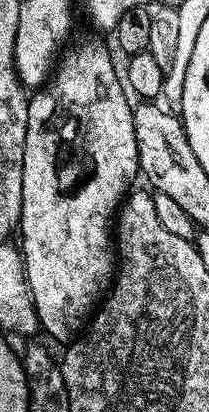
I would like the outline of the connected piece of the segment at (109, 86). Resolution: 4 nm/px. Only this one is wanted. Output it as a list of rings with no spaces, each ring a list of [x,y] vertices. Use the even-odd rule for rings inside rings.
[[[83,43],[80,47],[73,48],[67,56],[65,55],[62,56],[50,82],[42,89],[36,90],[30,96],[27,105],[29,121],[27,122],[25,153],[23,154],[23,200],[21,201],[21,217],[17,228],[18,234],[23,234],[23,243],[21,242],[23,267],[27,270],[27,288],[31,290],[31,300],[37,309],[40,328],[44,332],[47,330],[53,338],[60,339],[63,345],[70,344],[84,330],[85,324],[94,316],[97,308],[113,286],[113,280],[117,274],[117,251],[113,246],[112,223],[125,196],[132,190],[131,182],[134,181],[135,175],[137,179],[140,174],[133,103],[132,100],[127,100],[128,92],[125,90],[124,80],[121,78],[120,72],[119,75],[115,72],[115,63],[111,60],[110,53],[99,43]]]

